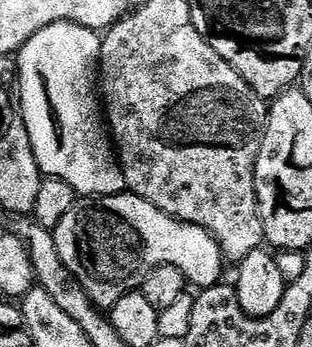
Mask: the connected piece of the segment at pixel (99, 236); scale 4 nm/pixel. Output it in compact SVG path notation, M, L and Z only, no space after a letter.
M130 191L121 192L119 195L102 196L95 200L78 200L71 213L67 213L67 217L63 217L63 221L59 221L59 225L52 228L51 232L63 265L73 274L77 286L81 287L90 301L101 309L112 309L115 301L119 301L119 297L140 288L147 273L151 273L151 269L165 264L175 265L185 279L192 286L197 285L199 289L211 287L222 280L220 273L211 269L209 232L192 223L171 218L145 198L140 198Z

